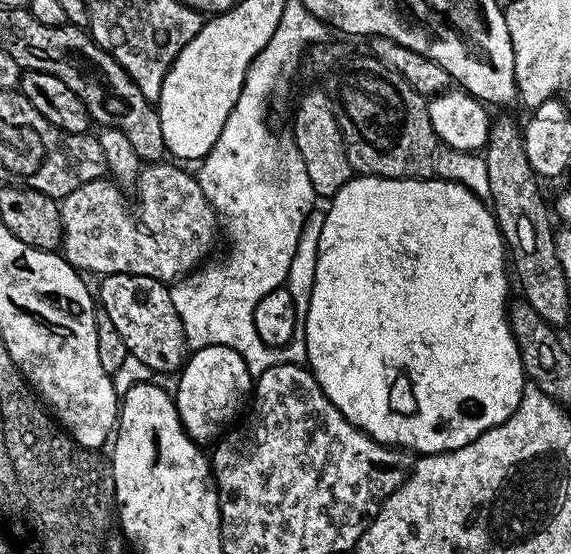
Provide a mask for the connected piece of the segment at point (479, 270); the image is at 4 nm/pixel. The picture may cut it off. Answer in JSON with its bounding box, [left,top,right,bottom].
[301,176,525,456]

